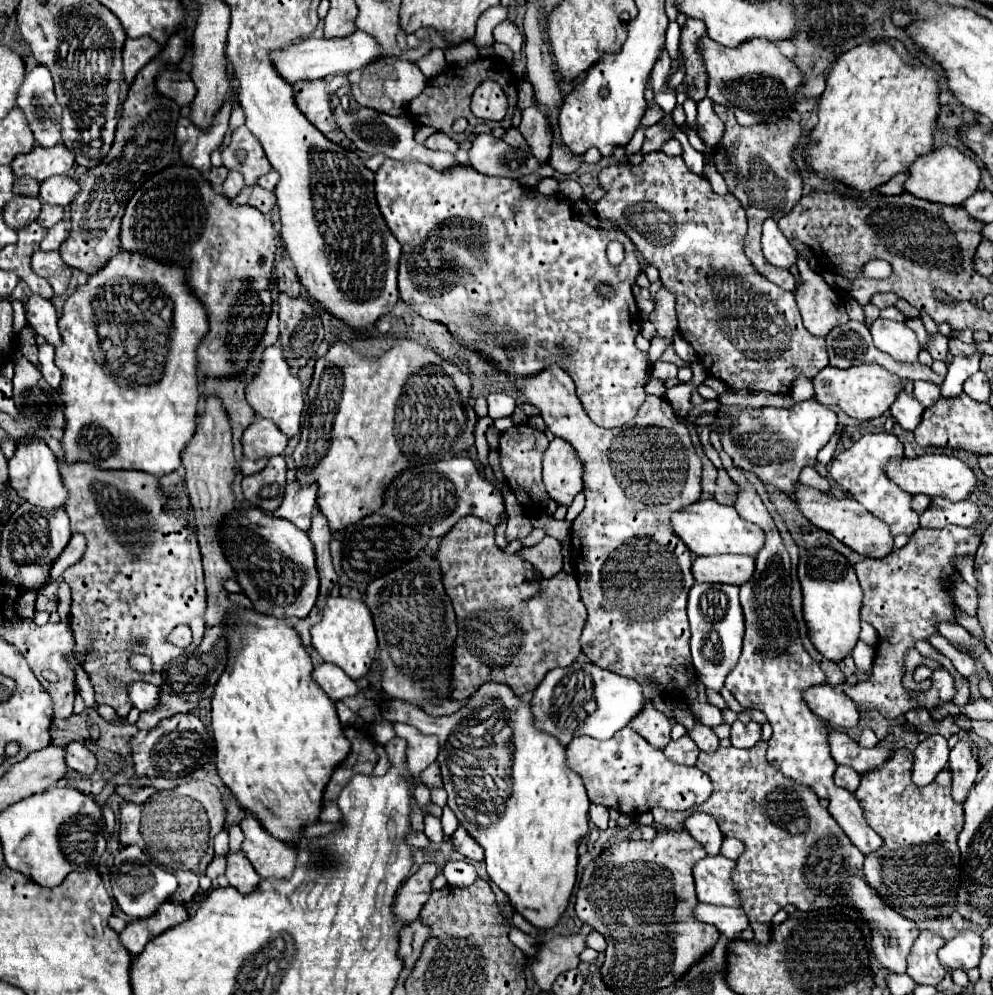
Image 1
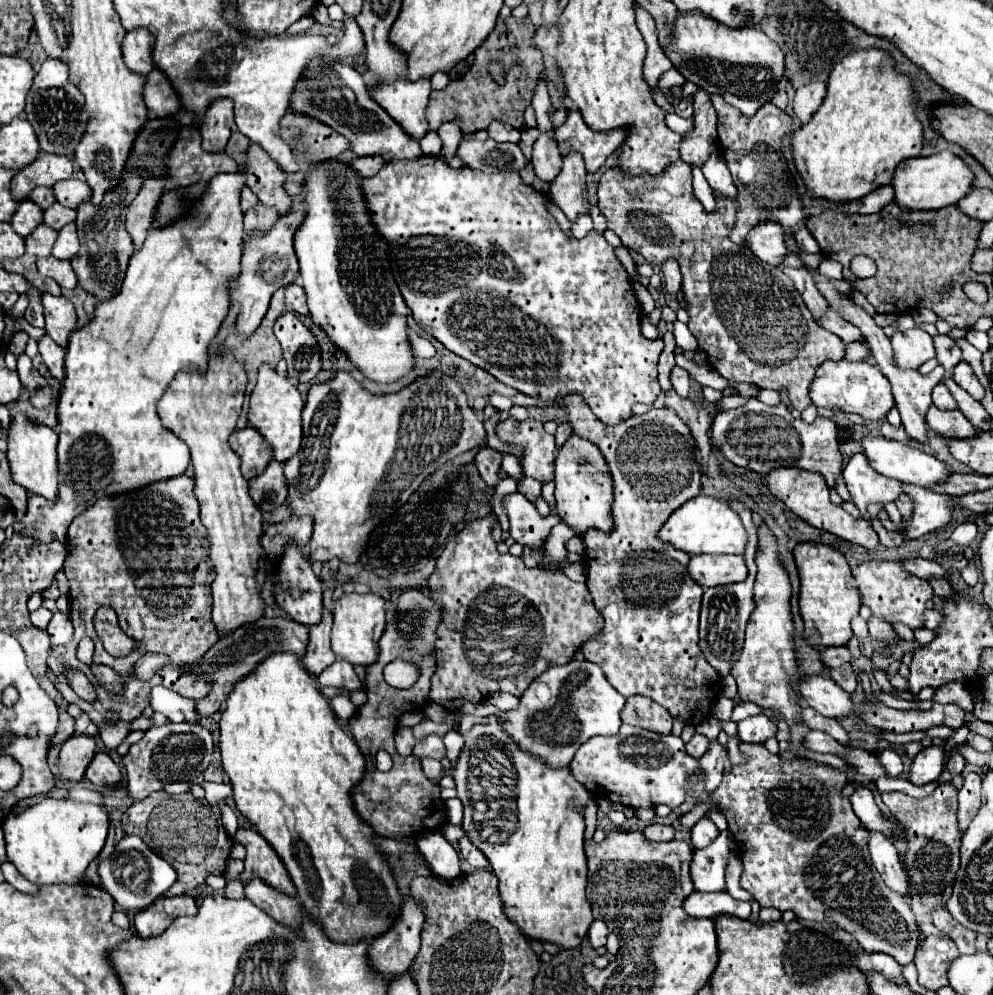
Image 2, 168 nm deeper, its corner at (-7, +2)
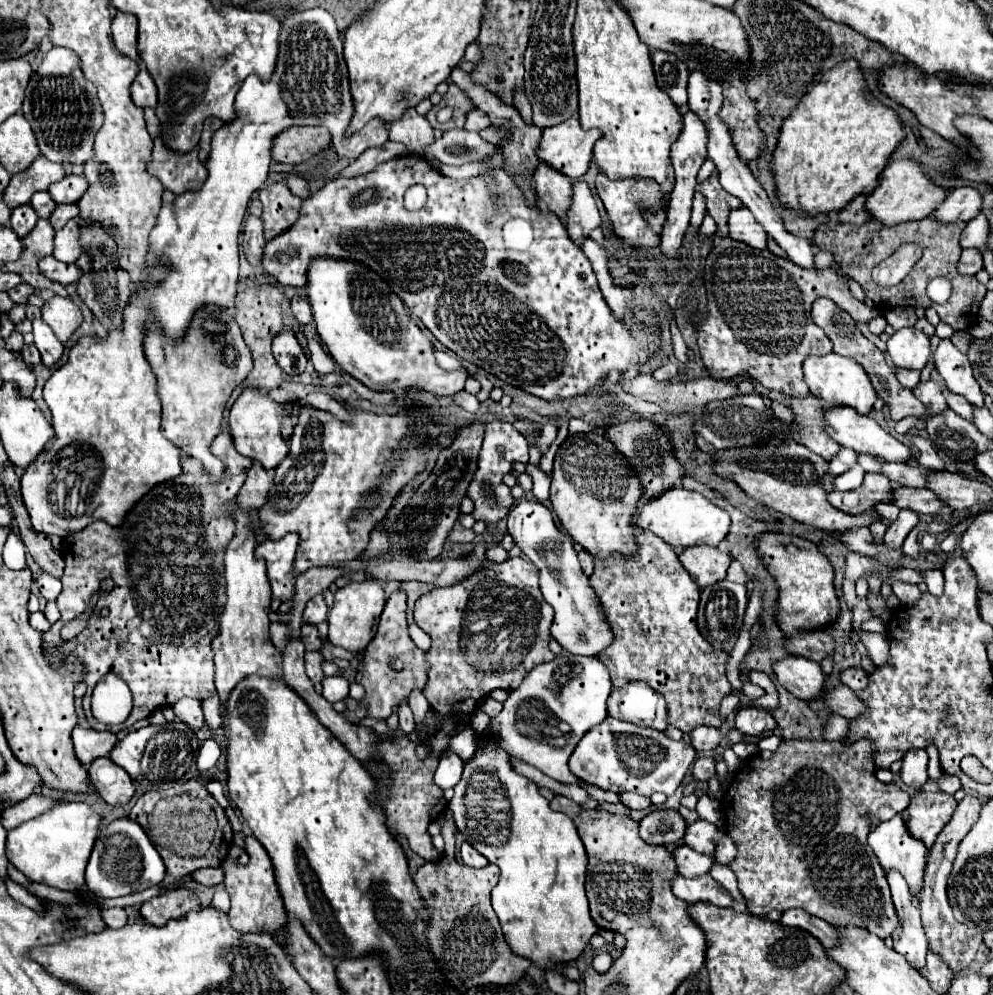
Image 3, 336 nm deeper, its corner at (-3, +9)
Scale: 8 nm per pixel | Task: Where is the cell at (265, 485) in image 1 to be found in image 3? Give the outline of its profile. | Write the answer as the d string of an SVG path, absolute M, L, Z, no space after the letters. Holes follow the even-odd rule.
M253 463L253 467L247 473L247 481L243 483L237 495L237 503L247 509L263 507L263 503L267 503L271 483L273 483L273 471L267 471L261 463Z

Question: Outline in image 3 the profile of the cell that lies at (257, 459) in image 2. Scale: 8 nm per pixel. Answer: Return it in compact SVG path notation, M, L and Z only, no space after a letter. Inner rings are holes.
M221 433L213 441L215 441L215 453L225 461L225 479L221 483L211 483L203 473L195 473L195 461L185 459L183 461L185 481L179 475L167 481L167 489L165 489L165 483L155 485L147 495L143 495L127 511L121 525L113 527L105 521L93 521L81 531L75 531L61 541L59 551L65 559L65 575L61 577L63 591L57 597L61 619L49 631L43 633L43 653L55 665L55 659L57 659L55 647L61 647L61 653L65 657L79 659L81 665L85 667L83 683L87 685L87 693L83 697L83 709L93 729L97 721L91 715L91 691L95 689L101 677L105 677L107 673L115 673L129 685L133 693L133 711L129 719L117 727L107 727L99 723L97 731L109 729L111 733L117 733L121 729L127 729L135 721L149 717L157 707L171 705L181 697L195 697L203 701L215 695L215 665L213 665L211 641L217 631L217 615L225 603L223 553L235 531L233 521L221 515L219 511L223 503L235 499L235 495L239 493L245 481L245 475L253 465L253 459L247 459L245 455L239 455L235 451L235 445L229 433ZM107 577L113 579L115 587L111 593L103 593L103 601L97 601L97 605L91 611L89 625L71 641L61 641L59 637L61 627L67 621L87 611L93 593L99 591L99 583ZM103 607L109 609L107 619L99 617L99 609Z

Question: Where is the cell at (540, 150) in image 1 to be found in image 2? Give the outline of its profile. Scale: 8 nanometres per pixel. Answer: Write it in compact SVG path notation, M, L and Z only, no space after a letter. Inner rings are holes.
M541 134L539 140L533 146L533 166L535 174L543 182L553 182L557 174L561 172L563 160L557 148L557 142L551 138L551 134Z

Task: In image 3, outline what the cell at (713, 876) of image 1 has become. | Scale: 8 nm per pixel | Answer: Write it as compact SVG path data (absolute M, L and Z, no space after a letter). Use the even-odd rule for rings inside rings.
M689 845L677 847L677 851L673 853L673 857L675 857L675 863L677 863L679 875L683 875L683 877L707 875L711 871L711 867L713 867L713 857L711 855L697 853Z

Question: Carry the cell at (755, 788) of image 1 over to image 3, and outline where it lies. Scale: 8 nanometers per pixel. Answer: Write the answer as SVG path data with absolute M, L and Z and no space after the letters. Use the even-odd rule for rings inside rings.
M783 739L777 751L773 751L773 753L759 751L757 755L749 757L749 765L743 769L743 775L749 775L749 777L741 777L741 773L739 773L737 775L739 779L733 779L733 783L729 785L729 789L721 801L729 835L733 837L733 841L737 845L737 859L729 867L737 875L739 891L747 899L749 913L753 913L757 917L765 917L773 909L785 911L791 907L801 907L809 915L825 919L827 923L833 923L833 925L857 925L857 927L867 929L869 933L875 933L879 939L887 939L893 935L893 931L899 925L899 919L897 919L897 911L891 901L885 871L879 865L879 861L875 859L875 853L871 851L871 847L867 845L867 833L871 831L871 819L867 817L867 813L875 815L875 819L891 819L895 813L901 813L909 805L909 795L905 791L901 791L897 785L885 785L885 783L877 781L873 757L875 757L875 747L873 747L873 741L869 741L869 739L859 739L859 743L843 743L843 741L829 743L829 741L799 741L799 739L785 741Z

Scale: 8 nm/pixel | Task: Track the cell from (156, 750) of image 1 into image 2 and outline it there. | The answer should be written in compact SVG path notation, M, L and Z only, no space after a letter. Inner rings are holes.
M167 722L165 726L155 726L155 728L149 728L145 732L145 736L137 742L137 744L131 744L129 752L123 756L123 766L127 770L127 792L133 800L143 800L147 798L151 792L157 792L157 790L163 790L165 784L173 784L173 782L195 782L201 772L209 766L211 762L211 756L213 756L213 742L211 742L211 732L207 728L203 728L201 724L173 724L173 722Z

